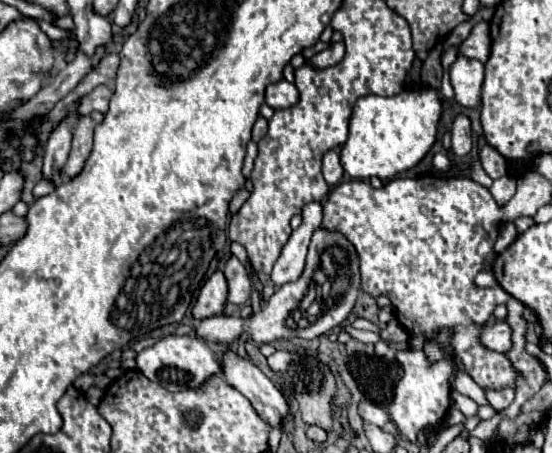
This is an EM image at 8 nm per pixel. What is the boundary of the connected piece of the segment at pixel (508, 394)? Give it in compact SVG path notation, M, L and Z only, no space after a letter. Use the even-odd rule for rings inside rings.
M504 388L504 390L484 390L484 392L486 392L486 398L488 398L488 402L492 404L494 410L504 410L514 400L514 390L512 388Z

